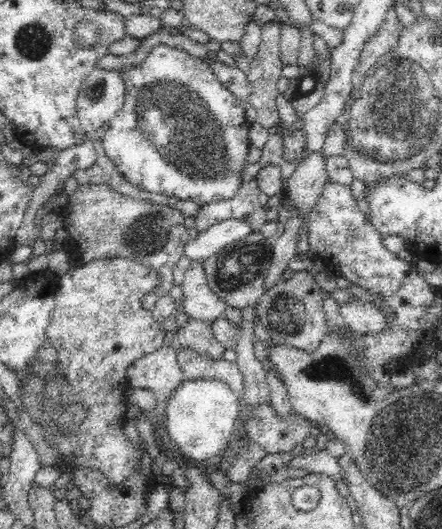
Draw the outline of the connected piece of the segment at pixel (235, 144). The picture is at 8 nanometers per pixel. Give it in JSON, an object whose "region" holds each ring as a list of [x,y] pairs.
{"region":[[[159,44],[155,45],[151,51],[149,51],[147,57],[139,65],[121,68],[118,72],[121,74],[125,84],[124,104],[121,109],[117,111],[117,115],[109,119],[107,126],[104,127],[105,134],[103,136],[105,153],[114,163],[117,171],[120,171],[121,175],[123,175],[131,185],[141,188],[142,190],[165,195],[165,197],[169,199],[191,200],[200,206],[209,205],[209,203],[217,203],[217,201],[227,201],[227,199],[235,197],[239,185],[243,182],[241,173],[243,173],[243,168],[247,165],[247,153],[249,153],[250,146],[248,133],[251,123],[245,118],[246,104],[232,91],[229,91],[229,88],[225,87],[224,83],[219,81],[219,78],[215,76],[215,72],[211,70],[209,60],[204,61],[191,56],[181,49]]]}

